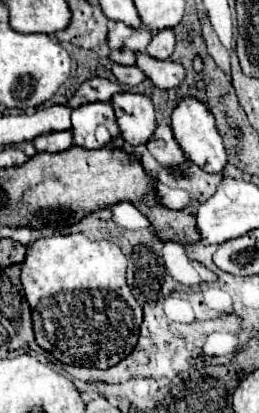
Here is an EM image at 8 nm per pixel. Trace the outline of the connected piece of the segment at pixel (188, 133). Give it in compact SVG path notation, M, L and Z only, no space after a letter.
M187 98L187 100L177 104L171 118L173 118L171 128L173 128L175 140L179 142L185 156L205 172L211 172L211 174L221 172L225 168L225 164L227 164L227 154L225 154L225 148L223 148L223 140L221 140L221 136L219 136L219 132L215 128L215 118L211 116L209 108L199 100Z

